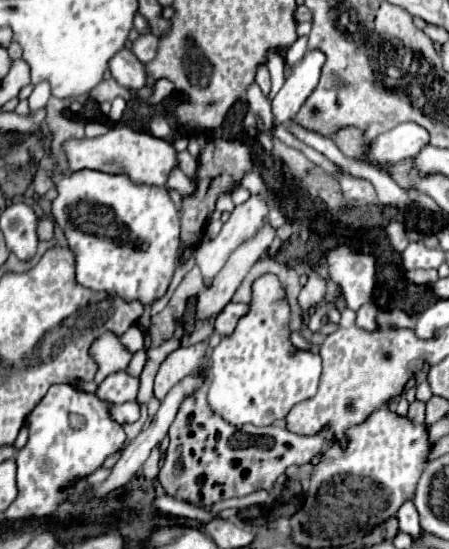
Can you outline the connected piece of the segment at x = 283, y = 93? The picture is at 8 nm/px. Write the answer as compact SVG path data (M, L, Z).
M313 50L313 52L307 52L303 60L291 68L291 74L287 76L283 88L271 102L273 126L287 124L299 112L301 104L319 82L323 62L325 62L325 54L321 54L319 50Z

